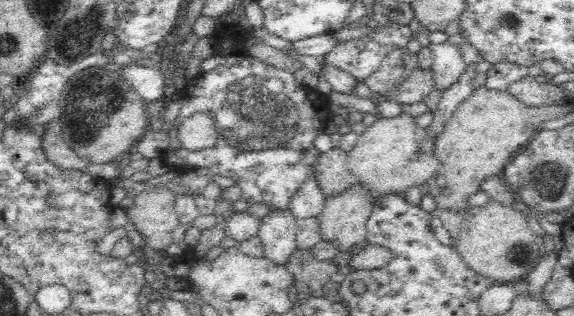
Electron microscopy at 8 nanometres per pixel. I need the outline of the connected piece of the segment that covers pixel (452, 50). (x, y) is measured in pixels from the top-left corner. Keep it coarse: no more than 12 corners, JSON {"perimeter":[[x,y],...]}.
{"perimeter":[[431,45],[435,89],[448,89],[467,64],[461,46]]}

